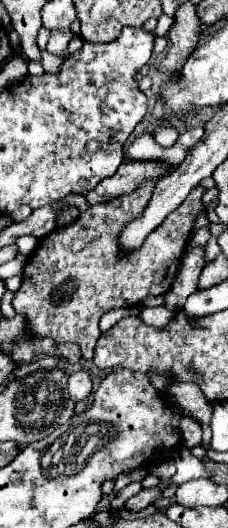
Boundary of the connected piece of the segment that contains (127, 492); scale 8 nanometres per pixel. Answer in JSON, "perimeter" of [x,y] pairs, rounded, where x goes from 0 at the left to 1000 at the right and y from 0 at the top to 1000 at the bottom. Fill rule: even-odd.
{"perimeter":[[[561,919],[535,928],[526,928],[513,938],[487,947],[482,956],[500,964],[535,964],[548,951],[610,934],[623,926],[623,919]]]}

